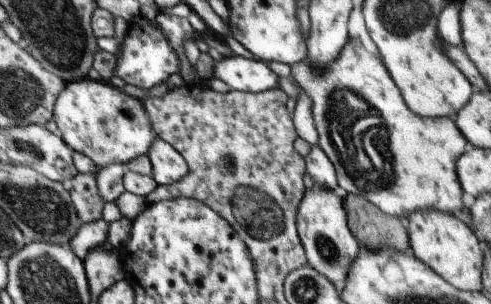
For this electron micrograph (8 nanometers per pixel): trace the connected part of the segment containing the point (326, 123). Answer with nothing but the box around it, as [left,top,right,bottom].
[290,38,469,218]

